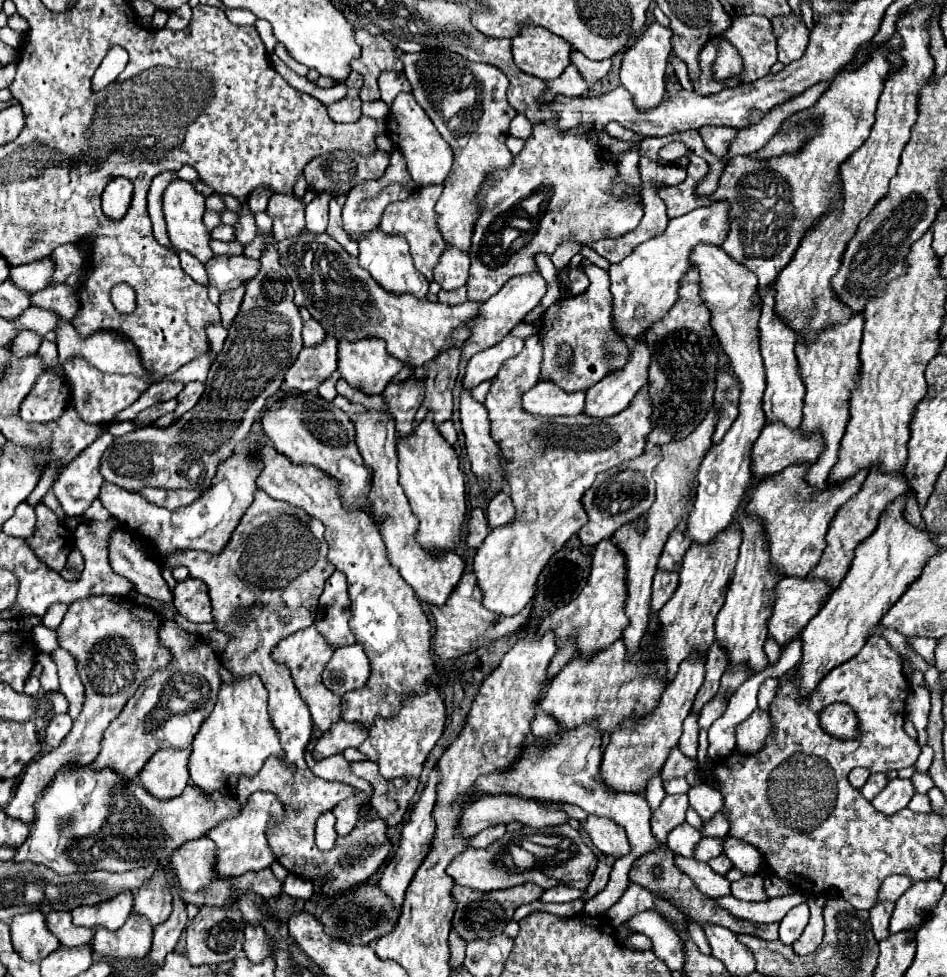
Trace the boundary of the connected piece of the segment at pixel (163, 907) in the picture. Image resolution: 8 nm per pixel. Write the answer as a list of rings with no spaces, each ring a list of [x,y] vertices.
[[[152,877],[152,885],[144,885],[134,895],[134,913],[144,915],[152,925],[160,925],[170,917],[172,893],[164,885],[164,877]]]

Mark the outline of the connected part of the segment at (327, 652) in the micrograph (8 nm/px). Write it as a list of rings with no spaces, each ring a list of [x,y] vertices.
[[[314,625],[286,637],[284,641],[280,641],[280,645],[276,645],[276,649],[272,649],[272,659],[290,669],[296,689],[300,691],[302,701],[308,705],[308,709],[312,713],[314,727],[320,733],[326,733],[336,721],[340,721],[340,715],[342,715],[342,697],[332,693],[330,689],[326,689],[322,683],[322,671],[324,671],[326,663],[330,661],[332,653],[334,653],[334,649],[324,641],[324,637],[316,631]]]

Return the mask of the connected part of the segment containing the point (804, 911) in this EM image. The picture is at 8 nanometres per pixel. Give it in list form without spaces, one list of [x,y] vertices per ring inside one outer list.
[[[796,905],[794,909],[788,911],[788,915],[780,921],[780,941],[786,945],[792,945],[804,931],[808,923],[808,905]]]

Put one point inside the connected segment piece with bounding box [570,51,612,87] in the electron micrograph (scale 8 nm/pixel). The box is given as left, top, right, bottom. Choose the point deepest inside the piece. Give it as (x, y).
(594, 70)

